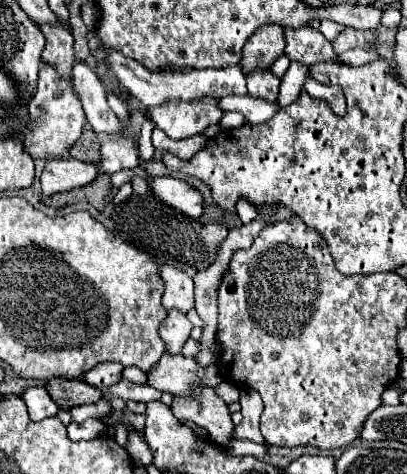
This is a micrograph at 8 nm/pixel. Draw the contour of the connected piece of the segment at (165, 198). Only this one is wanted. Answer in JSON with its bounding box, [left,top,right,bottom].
[150,177,202,219]

